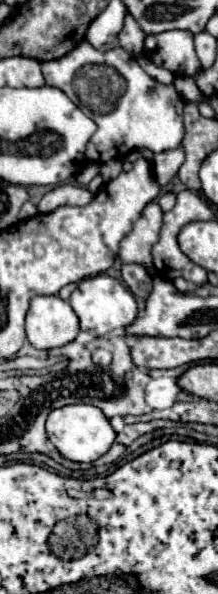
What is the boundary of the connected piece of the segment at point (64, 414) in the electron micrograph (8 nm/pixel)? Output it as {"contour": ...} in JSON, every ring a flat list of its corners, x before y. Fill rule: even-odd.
{"contour":[[71,404,71,406,53,410,47,418,45,428,47,428,49,440,55,444,59,454,73,462,95,462,111,448,115,440,115,430,111,428,109,420,101,414,101,410,89,404]]}

